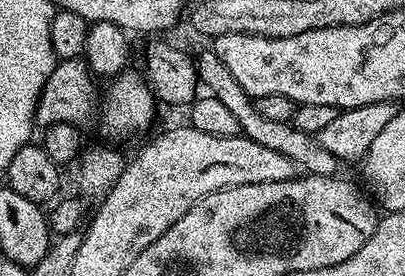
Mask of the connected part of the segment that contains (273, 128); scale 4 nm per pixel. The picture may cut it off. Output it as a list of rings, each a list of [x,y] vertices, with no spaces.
[[[206,50],[202,57],[200,55],[197,57],[196,63],[201,87],[209,95],[220,98],[220,103],[236,118],[241,135],[252,138],[252,142],[260,142],[260,146],[268,146],[268,150],[277,150],[280,154],[284,154],[299,173],[327,178],[339,175],[340,161],[332,154],[328,154],[328,150],[321,148],[313,135],[299,131],[292,123],[271,122],[268,118],[261,117],[252,97],[243,90],[240,82],[236,82],[236,78],[232,78],[232,74],[228,74],[224,62],[220,62],[214,51]]]

